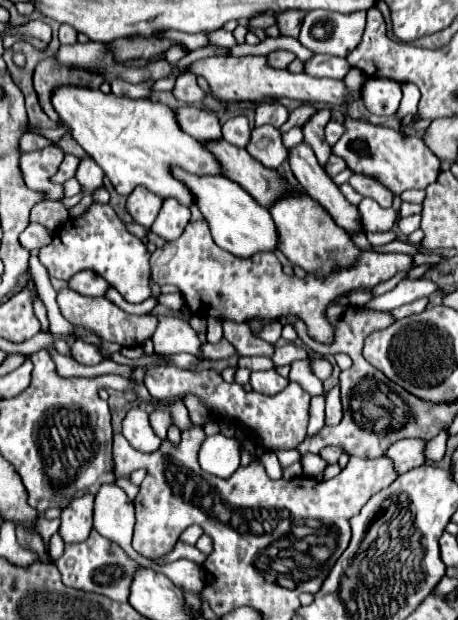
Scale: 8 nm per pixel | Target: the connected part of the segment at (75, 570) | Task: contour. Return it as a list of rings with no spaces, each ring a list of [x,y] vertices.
[[[96,529],[90,531],[90,537],[86,541],[66,545],[62,557],[56,559],[54,563],[62,573],[62,581],[68,587],[106,595],[108,599],[116,599],[118,603],[128,601],[128,587],[132,585],[132,575],[136,573],[136,567],[142,567],[140,563],[130,559],[118,543],[112,543],[102,535],[98,535]]]

